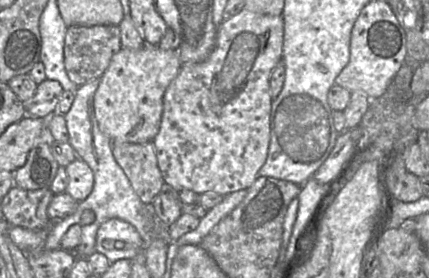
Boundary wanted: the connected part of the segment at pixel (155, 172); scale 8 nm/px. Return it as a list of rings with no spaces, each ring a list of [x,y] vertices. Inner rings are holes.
[[[112,141],[112,153],[141,202],[150,206],[165,187],[153,143]]]

